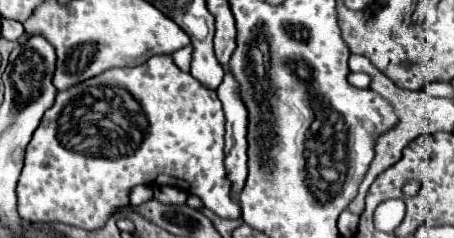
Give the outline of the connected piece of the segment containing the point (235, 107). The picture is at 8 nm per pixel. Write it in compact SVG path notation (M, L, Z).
M226 72L218 86L218 98L226 114L226 144L224 144L224 168L232 184L232 196L240 194L246 182L246 106L238 98L238 84Z

